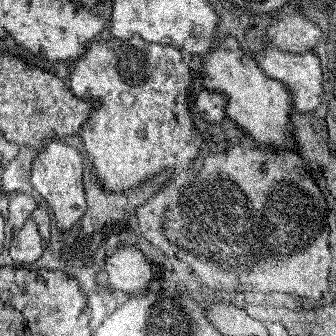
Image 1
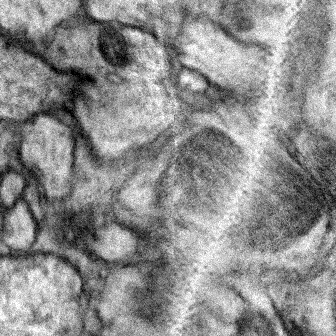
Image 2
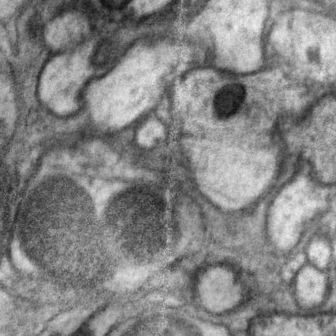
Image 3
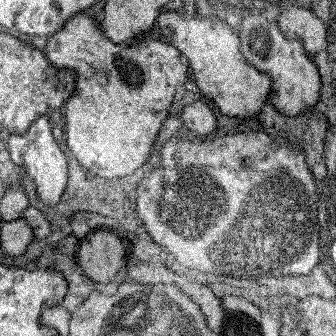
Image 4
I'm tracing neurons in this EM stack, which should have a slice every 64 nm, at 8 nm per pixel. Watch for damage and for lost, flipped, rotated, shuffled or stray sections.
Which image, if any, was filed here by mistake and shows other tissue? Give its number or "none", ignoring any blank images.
none

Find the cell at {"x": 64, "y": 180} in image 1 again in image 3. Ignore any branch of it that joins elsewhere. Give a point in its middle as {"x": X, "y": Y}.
{"x": 302, "y": 200}

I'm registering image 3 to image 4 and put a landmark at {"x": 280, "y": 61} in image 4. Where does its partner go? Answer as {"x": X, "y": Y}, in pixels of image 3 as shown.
{"x": 82, "y": 63}

